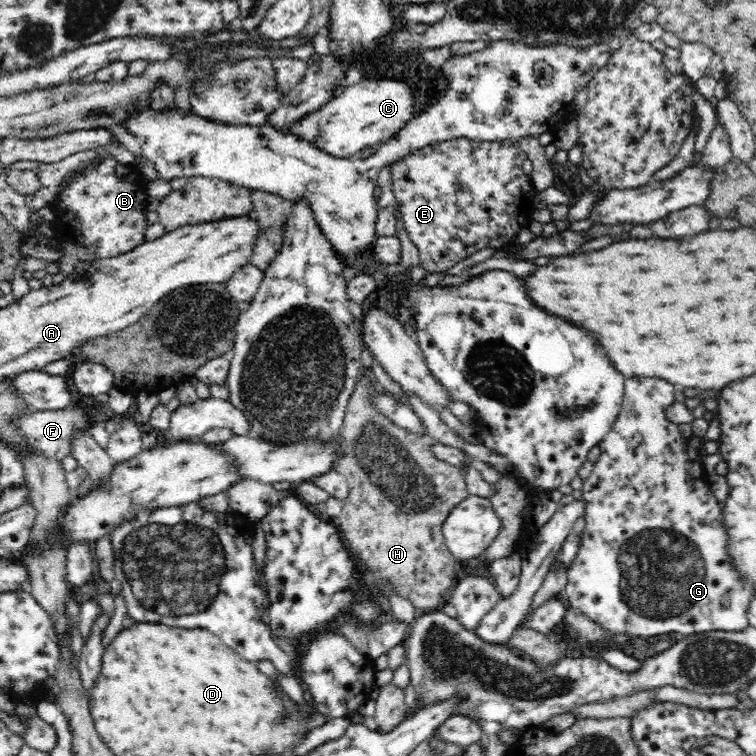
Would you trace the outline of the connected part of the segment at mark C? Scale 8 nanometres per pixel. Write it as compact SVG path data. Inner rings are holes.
M363 78L359 83L353 84L340 90L330 102L325 103L322 108L311 112L305 116L305 119L299 120L291 126L291 133L311 142L320 150L331 154L332 156L348 158L357 157L357 154L370 148L373 145L380 145L404 128L409 120L418 116L414 110L414 92L410 86L401 80L382 80L382 78Z

